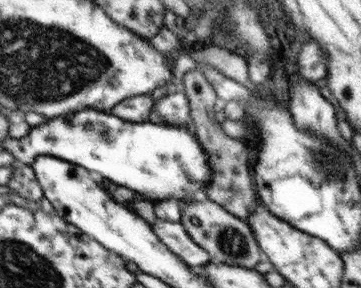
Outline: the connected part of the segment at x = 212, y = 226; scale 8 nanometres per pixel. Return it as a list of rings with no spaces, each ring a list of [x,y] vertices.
[[[201,197],[184,205],[180,222],[191,239],[209,253],[213,264],[254,269],[264,258],[249,224],[212,200]]]

